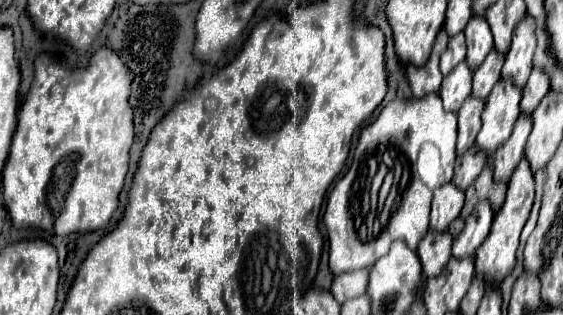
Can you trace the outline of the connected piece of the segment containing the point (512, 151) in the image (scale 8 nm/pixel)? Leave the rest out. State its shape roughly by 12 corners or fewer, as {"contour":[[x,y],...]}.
{"contour":[[519,114],[513,132],[493,154],[495,180],[507,182],[523,158],[531,116]]}

